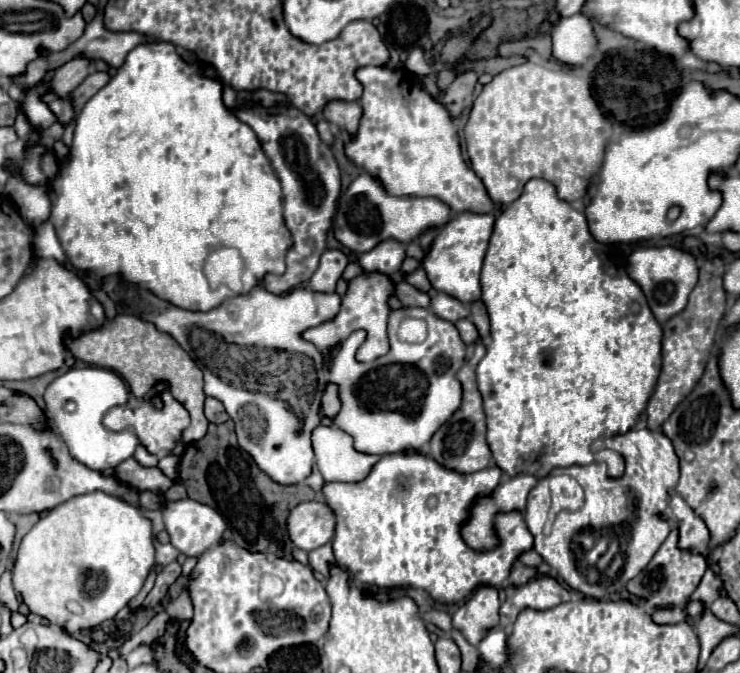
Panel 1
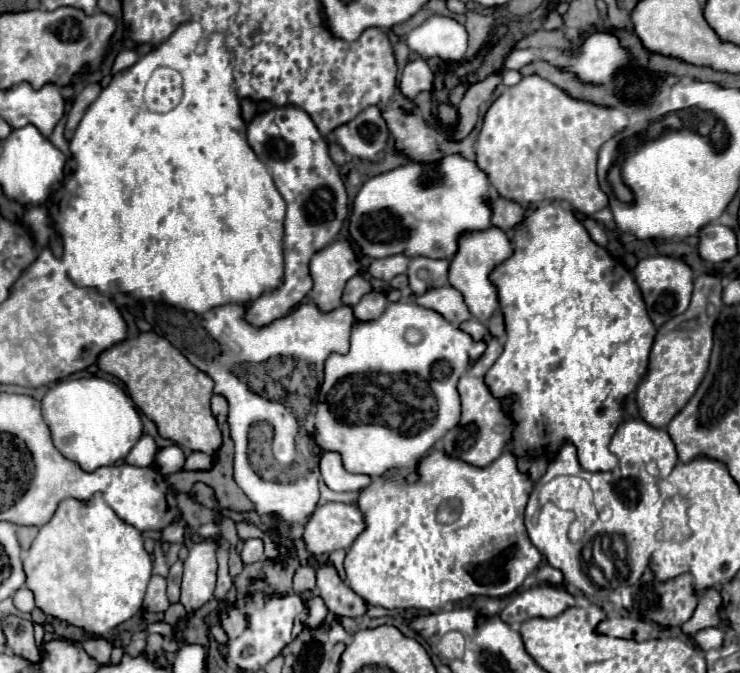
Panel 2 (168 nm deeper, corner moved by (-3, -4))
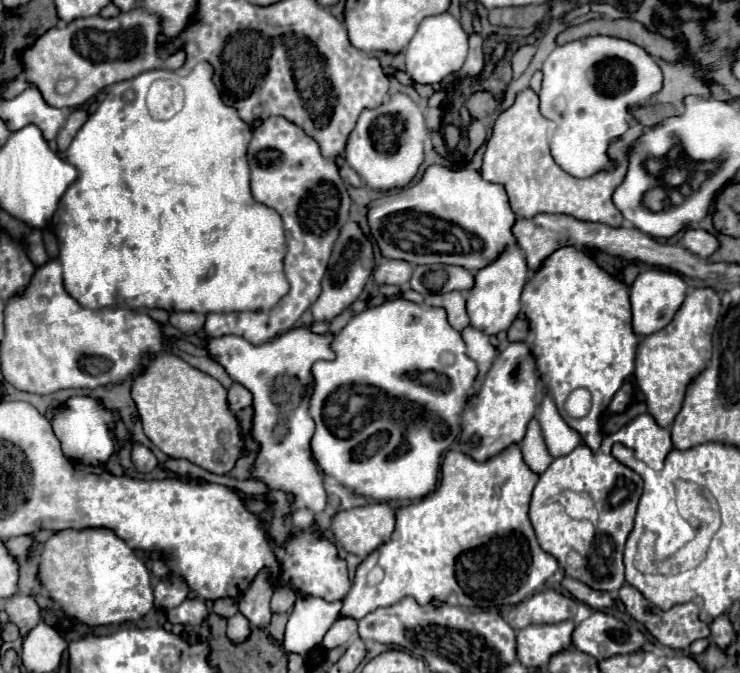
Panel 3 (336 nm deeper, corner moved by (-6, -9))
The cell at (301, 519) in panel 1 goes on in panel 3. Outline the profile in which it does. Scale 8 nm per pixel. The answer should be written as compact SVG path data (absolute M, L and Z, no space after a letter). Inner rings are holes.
M372 503L340 511L332 519L332 535L344 551L366 557L390 541L396 525L396 511L388 503Z

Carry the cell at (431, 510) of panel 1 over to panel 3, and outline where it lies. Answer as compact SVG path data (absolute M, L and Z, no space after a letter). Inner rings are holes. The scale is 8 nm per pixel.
M516 443L484 463L478 463L460 451L448 451L444 455L442 481L438 489L432 491L428 497L396 511L396 529L392 539L362 561L356 571L354 585L346 595L342 611L338 615L358 621L370 611L378 607L390 607L404 597L414 597L418 605L426 605L430 599L454 599L462 607L482 611L520 603L524 597L532 595L534 589L544 585L546 579L550 579L558 569L556 557L542 551L542 547L538 545L528 517L530 497L536 483L538 475L524 463L520 447ZM476 573L478 597L472 591Z

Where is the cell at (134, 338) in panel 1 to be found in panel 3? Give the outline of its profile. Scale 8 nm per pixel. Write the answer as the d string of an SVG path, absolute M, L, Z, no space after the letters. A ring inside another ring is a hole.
M162 353L146 365L144 373L138 375L132 383L132 399L136 403L146 437L168 457L188 459L190 463L194 463L214 475L226 475L228 471L234 469L236 461L242 455L246 455L240 421L230 411L226 387L220 385L220 381L212 379L210 375L190 367L184 359L180 359L174 353Z

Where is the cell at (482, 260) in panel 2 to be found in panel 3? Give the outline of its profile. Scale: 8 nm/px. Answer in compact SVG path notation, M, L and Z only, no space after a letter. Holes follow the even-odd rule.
M510 245L492 265L488 265L480 273L476 273L476 285L468 293L468 299L466 299L466 309L468 309L468 315L470 315L472 327L486 333L486 335L498 335L500 331L506 331L512 325L508 329L508 341L526 341L526 339L530 339L528 319L524 315L518 317L518 313L522 309L520 295L522 295L522 289L524 289L526 281L528 281L526 257L522 255L518 245Z

